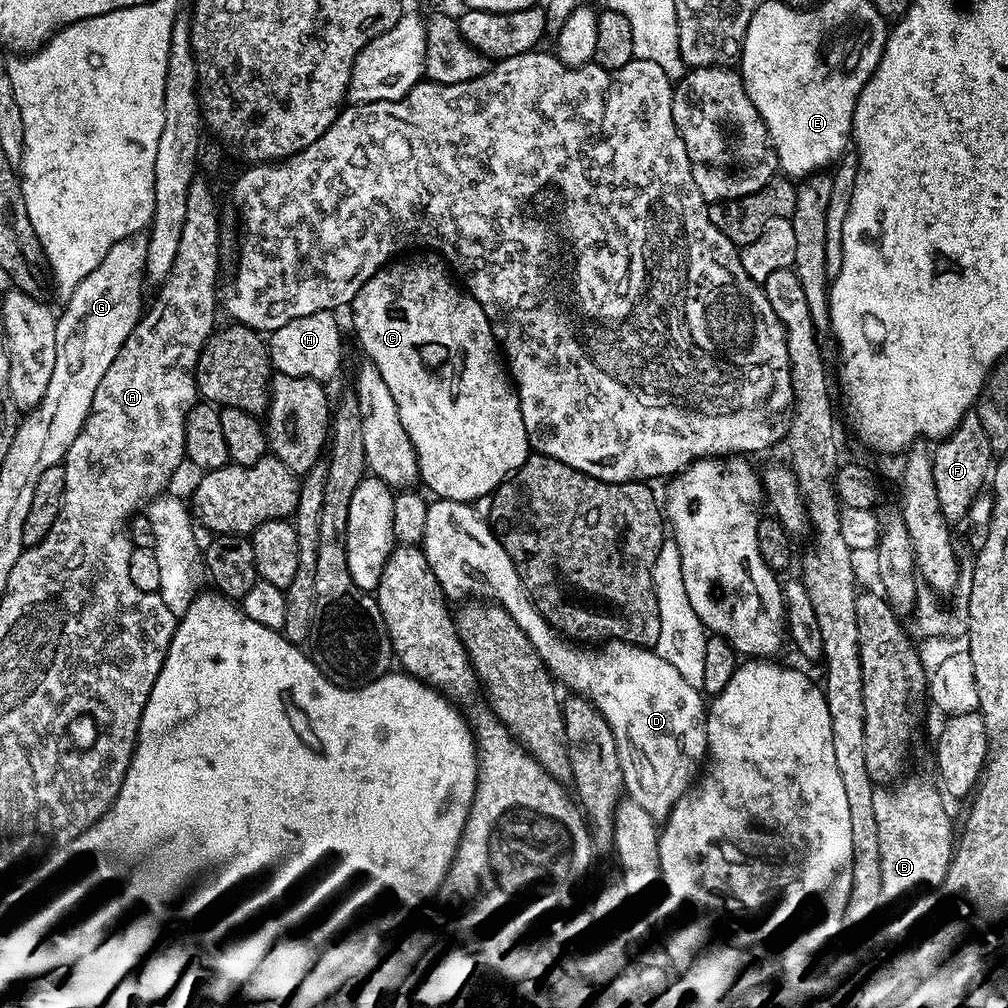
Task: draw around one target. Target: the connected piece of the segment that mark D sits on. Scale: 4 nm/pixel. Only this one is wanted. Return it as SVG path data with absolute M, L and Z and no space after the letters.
M433 499L428 505L428 513L426 514L425 534L422 541L424 556L430 562L430 570L434 570L434 578L438 578L438 582L442 586L445 597L452 602L464 602L472 598L483 598L485 601L500 604L510 614L510 618L514 618L514 622L518 622L518 626L526 634L526 638L530 638L530 642L534 646L534 650L538 650L540 661L548 667L548 671L561 685L564 684L569 689L569 693L585 696L591 700L592 705L602 714L602 718L606 718L606 722L610 722L610 730L616 739L618 746L618 758L622 766L622 778L624 779L624 792L627 799L633 800L646 810L656 822L664 822L669 819L668 816L672 812L672 807L679 802L684 796L684 791L692 784L692 779L700 772L700 763L706 760L710 752L708 743L708 721L706 719L706 704L704 708L705 697L702 695L701 689L697 685L686 682L686 678L682 678L682 674L678 674L678 670L674 670L674 666L670 666L670 662L666 662L666 658L662 658L652 648L639 648L636 644L628 644L624 640L610 640L596 646L581 646L579 643L573 642L571 639L565 638L561 633L557 632L552 625L546 622L546 618L542 618L542 614L534 606L534 602L528 597L528 593L524 591L524 583L520 580L518 570L514 566L514 562L510 558L510 554L506 554L506 550L502 546L502 542L492 531L492 525L487 520L483 520L475 513L471 503L462 500L441 500Z

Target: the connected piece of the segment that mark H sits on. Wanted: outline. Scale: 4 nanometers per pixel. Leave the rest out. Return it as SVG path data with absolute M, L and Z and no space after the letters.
M335 311L315 312L274 329L266 340L273 369L281 376L305 376L321 382L334 379L340 372L340 324L336 316Z

